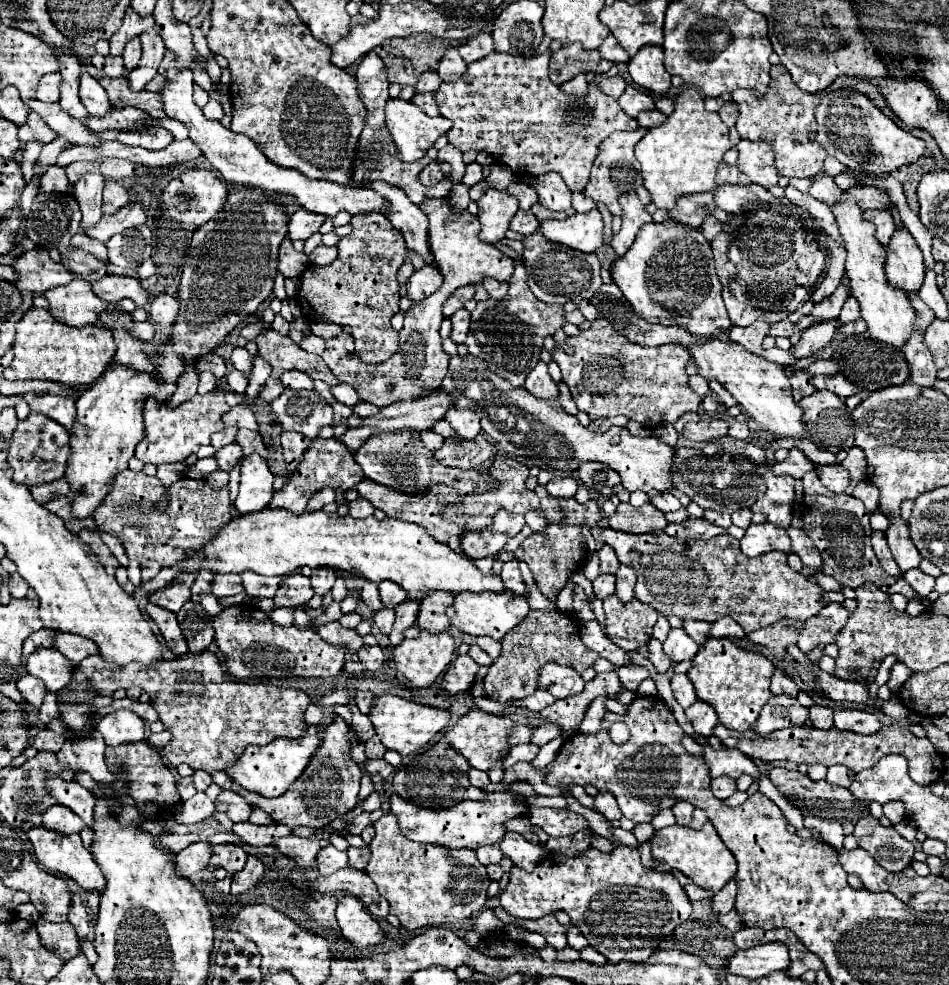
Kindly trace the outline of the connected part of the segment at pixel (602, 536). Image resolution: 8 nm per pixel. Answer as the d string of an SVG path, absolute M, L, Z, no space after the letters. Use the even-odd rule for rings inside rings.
M602 529L598 533L598 539L608 543L616 555L618 561L624 565L630 565L638 573L638 583L634 587L636 599L652 605L660 615L676 615L680 619L694 619L694 621L718 621L724 615L730 615L736 623L744 627L746 633L752 633L756 629L768 627L774 621L782 617L794 617L800 621L810 619L816 615L824 603L820 599L822 589L806 579L802 573L796 573L786 563L786 553L770 551L758 557L746 557L740 551L738 539L732 535L716 535L712 539L676 539L666 535L664 531L656 533L644 533L644 535L628 535L614 529Z

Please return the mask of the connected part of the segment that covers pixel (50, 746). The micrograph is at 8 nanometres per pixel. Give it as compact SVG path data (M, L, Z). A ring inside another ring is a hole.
M40 729L38 735L32 739L32 745L38 749L38 751L60 751L60 747L64 745L66 737L60 735L60 733L54 733L50 729Z

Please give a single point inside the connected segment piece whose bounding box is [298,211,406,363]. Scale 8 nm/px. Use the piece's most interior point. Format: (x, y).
(359, 290)

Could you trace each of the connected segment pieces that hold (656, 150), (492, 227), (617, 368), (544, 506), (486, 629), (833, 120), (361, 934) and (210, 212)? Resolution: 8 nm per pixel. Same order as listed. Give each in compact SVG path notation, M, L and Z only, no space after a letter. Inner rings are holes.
M680 95L674 103L674 113L660 127L652 127L636 143L636 159L642 165L644 187L652 195L652 203L660 209L676 207L676 199L682 195L714 191L716 167L724 153L730 149L728 127L722 123L718 113L704 109L702 95Z
M488 189L478 199L478 219L480 219L480 239L484 243L498 243L504 239L512 217L518 211L518 199L508 191Z
M601 317L580 335L568 336L566 343L574 353L568 355L556 345L552 359L560 365L562 381L570 387L578 409L586 411L592 419L626 415L644 427L656 427L660 423L674 423L686 411L700 411L702 397L688 385L686 363L690 355L682 345L634 345Z
M498 455L492 469L488 469L488 473L490 473L492 481L496 483L496 487L488 489L484 493L478 493L478 495L460 495L454 487L444 487L444 485L428 487L416 495L406 495L402 491L392 491L390 487L384 487L372 479L362 479L356 485L356 491L360 493L360 497L368 499L376 509L382 509L388 517L416 523L416 525L424 527L434 539L440 539L440 543L448 543L448 539L452 535L460 537L460 535L464 535L464 531L482 531L482 529L490 527L494 515L500 509L504 509L508 513L522 513L522 515L528 511L540 510L548 522L558 522L562 519L557 499L553 497L538 499L538 495L534 491L526 489L526 485L524 485L524 481L528 477L526 465L518 463L516 459L506 459L506 457Z
M508 589L502 591L502 593L462 591L460 595L454 595L454 603L448 607L446 615L448 615L450 623L462 633L488 635L492 639L502 639L504 633L508 633L512 627L516 627L524 619L528 609L530 609L528 599L524 595L516 595Z
M836 89L828 91L822 97L820 107L816 107L818 131L816 139L828 151L828 155L836 157L842 165L866 173L866 175L882 175L900 169L906 163L914 163L924 153L924 141L914 137L908 129L898 127L890 117L886 117L876 103L858 93L854 89ZM868 151L876 151L882 155L882 161L870 161Z
M346 895L346 897L338 899L336 919L338 919L342 935L346 939L358 943L360 949L380 943L384 939L378 921L372 915L368 915L364 905L356 897Z
M196 169L196 171L186 171L168 183L168 187L162 193L162 207L168 211L168 215L174 221L182 221L182 223L200 227L200 225L208 223L212 217L216 217L216 213L226 203L226 197L228 197L226 183L214 171Z

